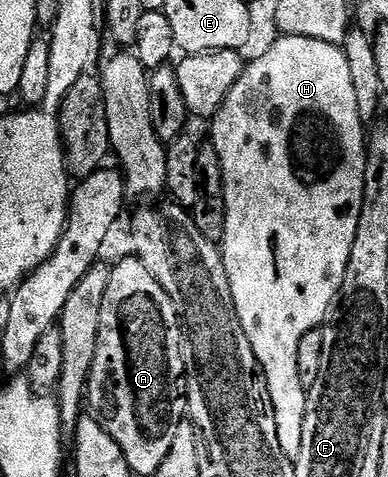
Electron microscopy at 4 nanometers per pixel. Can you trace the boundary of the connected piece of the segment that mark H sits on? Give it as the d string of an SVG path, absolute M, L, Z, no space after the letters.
M280 35L277 38L277 41L261 57L256 57L253 61L249 60L245 64L238 83L230 87L230 95L226 95L222 107L216 116L211 118L210 144L218 151L224 176L226 223L222 252L226 275L230 279L232 288L234 307L242 323L242 331L246 331L246 339L250 339L250 347L258 359L260 371L268 381L268 394L272 400L274 419L278 427L278 443L282 443L282 451L286 451L286 455L294 459L298 455L298 447L302 447L302 419L306 419L308 398L306 390L298 379L298 343L302 341L302 335L306 335L311 329L320 329L327 322L336 304L336 297L340 293L342 279L346 275L350 247L354 247L354 234L358 232L358 215L362 215L362 191L366 179L366 123L358 115L358 98L354 95L350 63L346 63L346 55L341 46L305 37Z

